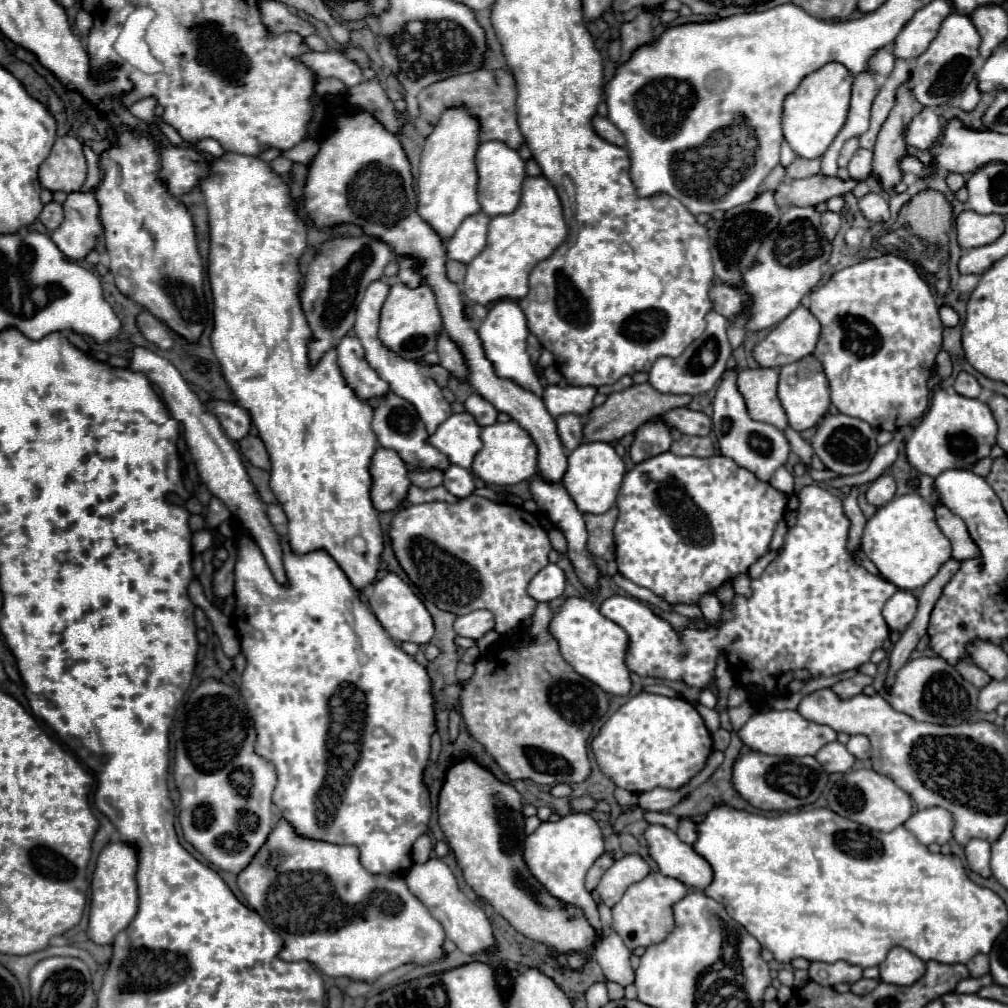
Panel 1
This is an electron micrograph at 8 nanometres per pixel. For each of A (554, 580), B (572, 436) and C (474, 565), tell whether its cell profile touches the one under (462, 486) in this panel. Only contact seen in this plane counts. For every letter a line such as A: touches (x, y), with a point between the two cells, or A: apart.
A: apart
B: apart
C: touches (466, 497)

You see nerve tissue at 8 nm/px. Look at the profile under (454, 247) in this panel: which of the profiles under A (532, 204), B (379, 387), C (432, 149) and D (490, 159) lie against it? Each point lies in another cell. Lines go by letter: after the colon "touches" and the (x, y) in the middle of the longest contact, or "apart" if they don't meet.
A: touches (485, 245)
B: apart
C: touches (461, 223)
D: touches (486, 214)

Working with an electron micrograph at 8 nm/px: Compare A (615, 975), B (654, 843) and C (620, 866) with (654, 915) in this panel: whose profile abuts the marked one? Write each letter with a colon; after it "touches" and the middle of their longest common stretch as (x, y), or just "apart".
A: touches (617, 933)
B: touches (674, 879)
C: touches (626, 890)

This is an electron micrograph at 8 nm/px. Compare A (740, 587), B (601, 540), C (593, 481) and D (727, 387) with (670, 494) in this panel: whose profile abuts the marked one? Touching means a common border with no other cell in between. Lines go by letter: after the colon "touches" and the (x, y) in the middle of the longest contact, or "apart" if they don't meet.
A: touches (739, 574)
B: touches (612, 532)
C: touches (620, 486)
D: touches (743, 468)

